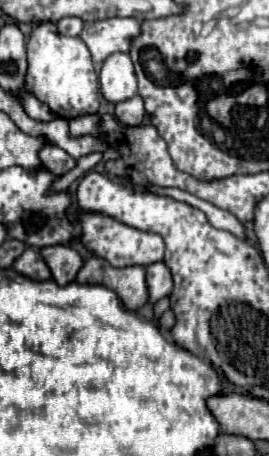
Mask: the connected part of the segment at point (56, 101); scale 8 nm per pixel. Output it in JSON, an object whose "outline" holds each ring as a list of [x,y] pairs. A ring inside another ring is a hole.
{"outline":[[[38,22],[26,44],[28,50],[28,72],[24,88],[32,92],[38,100],[50,106],[50,110],[66,120],[96,114],[100,96],[98,96],[98,76],[90,60],[90,52],[80,38],[62,36],[56,30],[54,22]]]}

